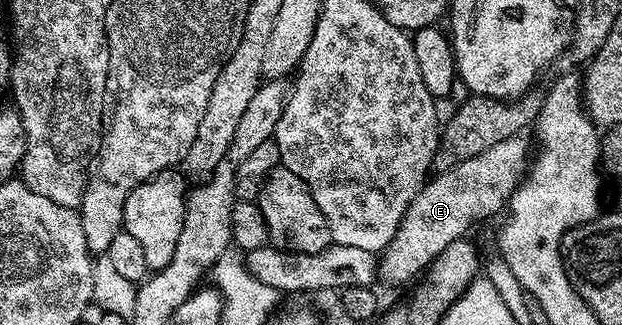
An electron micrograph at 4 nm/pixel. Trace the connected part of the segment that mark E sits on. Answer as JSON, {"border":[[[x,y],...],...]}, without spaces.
{"border":[[[515,134],[498,144],[494,148],[486,148],[486,152],[478,152],[478,156],[461,158],[449,170],[444,170],[440,175],[429,177],[424,186],[414,196],[410,208],[402,216],[398,224],[398,232],[378,258],[378,278],[382,283],[389,282],[392,286],[400,286],[403,282],[411,280],[415,274],[421,275],[434,261],[441,252],[450,244],[461,241],[464,234],[471,228],[472,222],[478,222],[482,218],[492,218],[496,213],[501,213],[505,209],[502,205],[502,198],[512,199],[512,193],[520,185],[522,175],[530,162],[530,150],[528,154],[528,142],[524,136]]]}

